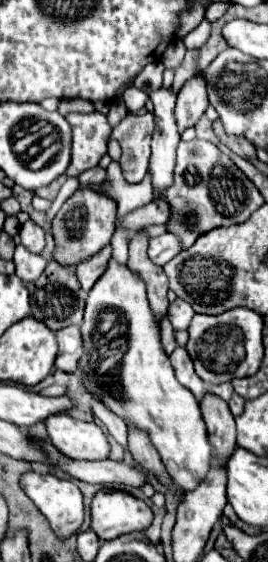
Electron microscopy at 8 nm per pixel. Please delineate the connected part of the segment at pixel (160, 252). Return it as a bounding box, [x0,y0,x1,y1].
[149,234,179,266]

